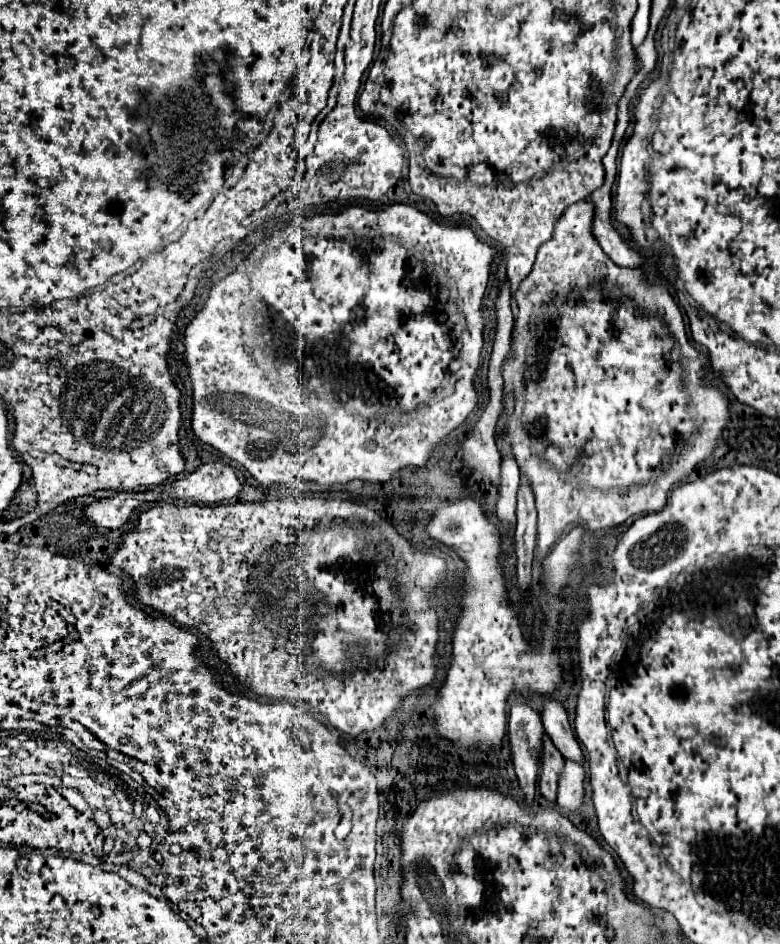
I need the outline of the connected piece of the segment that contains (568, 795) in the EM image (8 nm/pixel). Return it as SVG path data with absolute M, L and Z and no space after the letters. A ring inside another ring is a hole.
M564 758L564 768L558 778L558 800L556 800L560 808L576 810L582 804L584 798L582 780L584 780L584 768L578 762Z

